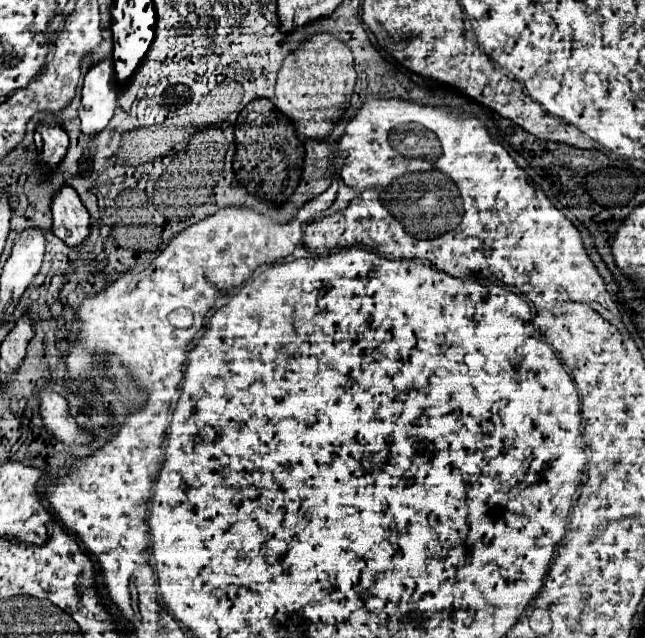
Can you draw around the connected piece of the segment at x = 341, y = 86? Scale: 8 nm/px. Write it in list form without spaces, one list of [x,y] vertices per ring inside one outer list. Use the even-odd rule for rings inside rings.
[[[315,33],[285,57],[277,75],[273,103],[297,125],[297,135],[325,139],[333,129],[333,121],[337,121],[349,105],[355,77],[353,55],[345,41],[333,33]]]

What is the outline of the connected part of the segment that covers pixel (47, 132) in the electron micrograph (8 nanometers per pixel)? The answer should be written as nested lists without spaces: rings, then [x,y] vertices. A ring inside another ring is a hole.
[[[39,123],[35,129],[35,145],[39,151],[39,161],[49,167],[55,167],[67,153],[69,137],[59,123],[57,125]]]

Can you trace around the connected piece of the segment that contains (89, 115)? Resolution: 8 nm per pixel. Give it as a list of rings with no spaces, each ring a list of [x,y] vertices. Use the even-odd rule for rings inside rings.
[[[103,59],[93,63],[83,81],[81,89],[81,107],[79,107],[79,119],[83,133],[93,135],[107,127],[109,119],[113,117],[115,105],[117,105],[119,87],[115,81],[115,69],[111,59]]]

